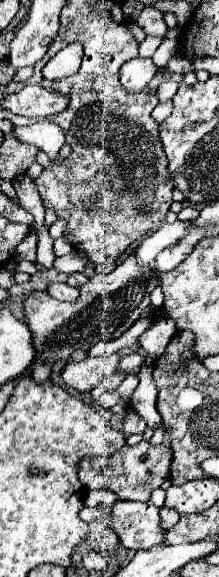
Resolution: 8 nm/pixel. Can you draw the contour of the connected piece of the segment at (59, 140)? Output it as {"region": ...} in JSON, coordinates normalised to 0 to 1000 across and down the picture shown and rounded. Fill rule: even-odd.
{"region":[[[164,210],[128,220],[73,220],[73,234],[82,241],[183,255],[219,276],[256,276],[274,255],[292,251],[292,227],[228,210]]]}

